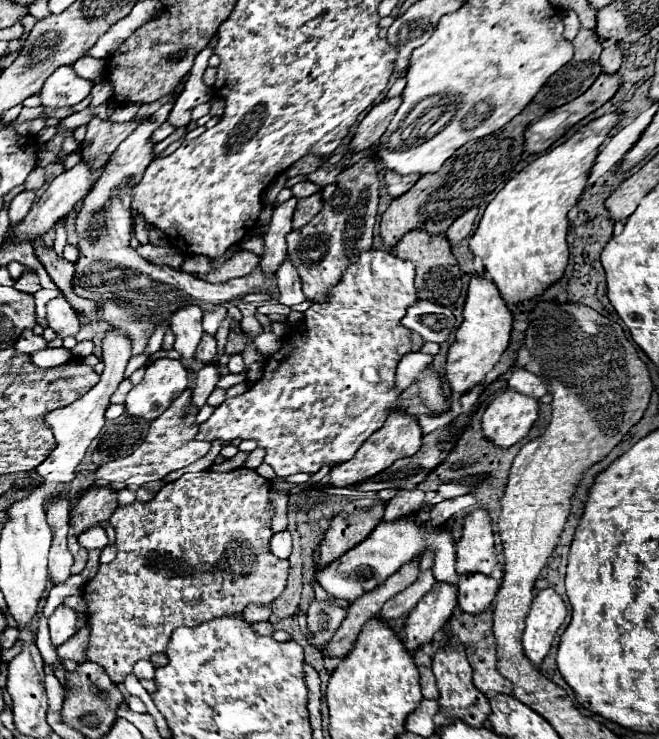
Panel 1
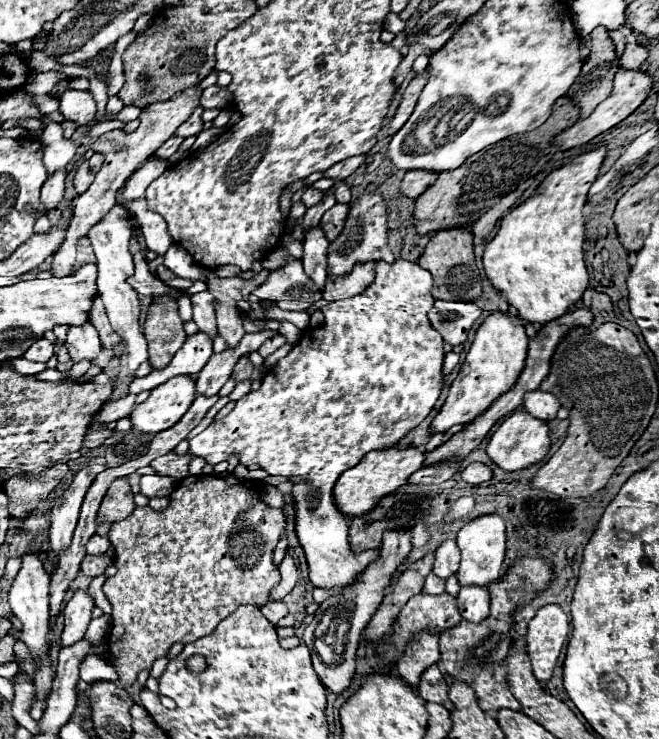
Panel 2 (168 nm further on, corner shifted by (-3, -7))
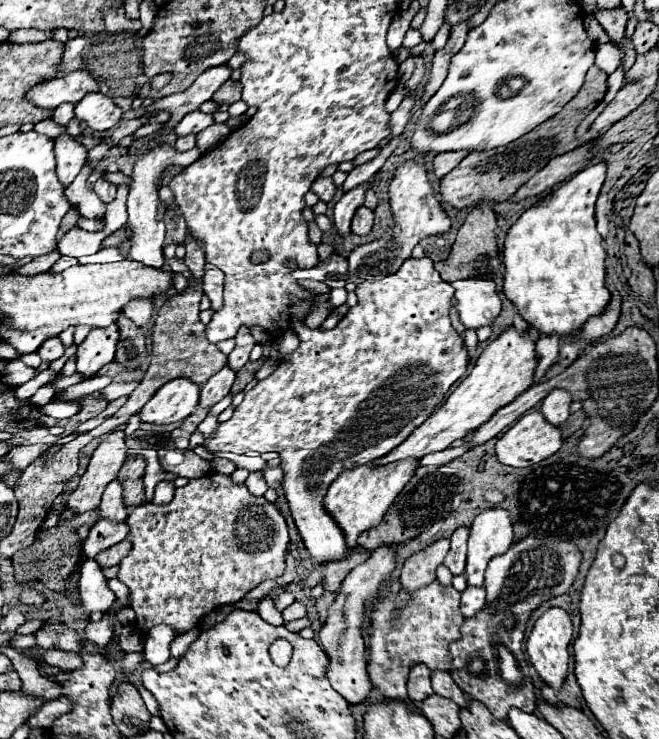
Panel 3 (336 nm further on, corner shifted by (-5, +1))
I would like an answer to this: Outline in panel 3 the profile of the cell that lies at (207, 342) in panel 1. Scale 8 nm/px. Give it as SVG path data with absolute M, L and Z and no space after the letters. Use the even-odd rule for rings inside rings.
M224 367L224 371L218 371L218 375L214 375L208 383L202 385L198 405L204 407L204 409L214 407L220 399L224 399L230 393L234 379L236 379L236 373L230 367Z

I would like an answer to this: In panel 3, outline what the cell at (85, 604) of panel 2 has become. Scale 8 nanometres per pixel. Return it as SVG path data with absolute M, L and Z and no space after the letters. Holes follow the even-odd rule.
M86 559L84 565L80 567L80 599L82 599L82 609L86 613L92 611L108 611L110 605L114 603L116 595L108 589L108 577L102 573L102 567L94 559Z

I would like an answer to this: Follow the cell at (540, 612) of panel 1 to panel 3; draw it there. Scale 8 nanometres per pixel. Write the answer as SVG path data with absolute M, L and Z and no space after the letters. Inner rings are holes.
M548 609L534 625L528 641L526 641L526 653L530 657L530 663L534 665L536 673L540 675L540 679L550 685L552 689L560 689L564 685L564 679L568 675L568 663L570 663L570 653L568 653L568 645L572 641L572 621L568 617L568 613L564 609Z

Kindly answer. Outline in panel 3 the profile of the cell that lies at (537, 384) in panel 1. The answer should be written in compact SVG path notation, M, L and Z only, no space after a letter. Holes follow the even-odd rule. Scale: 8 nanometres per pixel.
M552 391L544 401L542 401L542 415L546 417L548 423L552 425L562 425L570 417L570 403L572 397L568 391Z

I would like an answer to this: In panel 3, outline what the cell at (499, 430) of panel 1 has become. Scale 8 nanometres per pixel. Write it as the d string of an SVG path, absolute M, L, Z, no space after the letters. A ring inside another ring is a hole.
M540 411L522 415L496 443L498 461L510 467L528 467L554 455L562 447L562 433Z

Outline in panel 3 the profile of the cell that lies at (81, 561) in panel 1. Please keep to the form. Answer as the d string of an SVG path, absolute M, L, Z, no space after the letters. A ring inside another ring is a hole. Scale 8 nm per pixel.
M124 539L124 541L116 543L114 547L98 553L98 555L96 555L96 561L98 561L102 567L114 567L114 565L118 565L118 563L128 555L130 549L132 549L132 543Z

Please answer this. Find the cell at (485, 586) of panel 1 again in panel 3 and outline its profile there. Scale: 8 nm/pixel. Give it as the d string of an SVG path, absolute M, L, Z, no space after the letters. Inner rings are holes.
M468 587L462 593L462 615L472 617L486 605L486 591L484 587Z

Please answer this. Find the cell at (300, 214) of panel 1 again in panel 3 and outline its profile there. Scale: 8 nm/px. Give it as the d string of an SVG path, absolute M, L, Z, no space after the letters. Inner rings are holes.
M362 207L352 221L352 233L368 235L372 231L372 227L374 227L374 211L368 207Z

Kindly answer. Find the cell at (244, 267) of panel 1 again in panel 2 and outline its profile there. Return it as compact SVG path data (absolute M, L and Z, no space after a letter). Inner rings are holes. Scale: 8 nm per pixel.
M262 269L258 275L250 279L242 277L216 277L208 275L206 279L206 291L212 293L212 297L218 301L216 303L216 323L218 323L218 333L226 339L228 347L236 347L238 341L244 335L242 329L242 315L238 311L238 301L246 299L258 285L262 285L268 277L268 271Z

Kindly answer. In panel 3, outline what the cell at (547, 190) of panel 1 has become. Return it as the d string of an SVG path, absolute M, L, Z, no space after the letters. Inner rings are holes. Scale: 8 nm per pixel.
M606 163L588 165L572 179L564 181L560 189L542 199L536 207L522 213L512 225L504 243L504 295L516 305L518 313L540 333L568 337L580 331L592 315L606 311L612 293L606 287L604 239L596 229L596 199L606 181Z

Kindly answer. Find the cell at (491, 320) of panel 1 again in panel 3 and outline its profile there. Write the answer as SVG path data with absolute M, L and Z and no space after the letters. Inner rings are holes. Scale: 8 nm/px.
M514 327L504 331L496 341L492 341L480 355L476 367L470 371L466 379L462 379L460 387L452 391L452 395L444 401L442 409L436 409L404 443L396 449L374 461L376 465L388 465L402 459L422 459L428 453L444 451L452 447L456 441L462 441L470 433L474 433L480 425L484 425L500 407L512 403L520 393L524 393L532 385L536 357L534 357L534 341L530 333L518 333Z

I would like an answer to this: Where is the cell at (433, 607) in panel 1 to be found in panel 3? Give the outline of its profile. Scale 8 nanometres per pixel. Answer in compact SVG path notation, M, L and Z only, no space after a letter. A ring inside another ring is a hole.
M414 665L410 669L410 677L408 677L408 697L414 703L420 703L432 693L434 691L430 685L430 669L426 665Z

